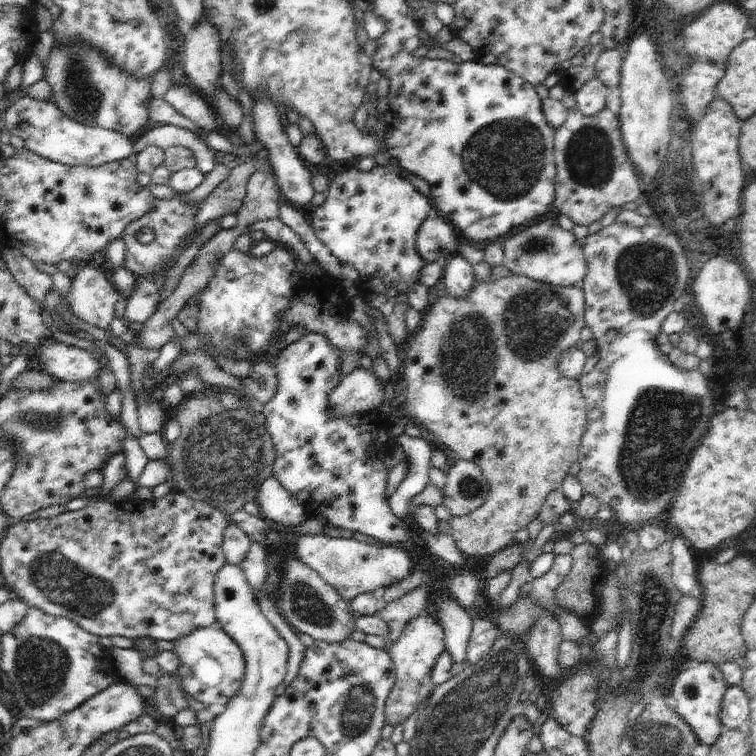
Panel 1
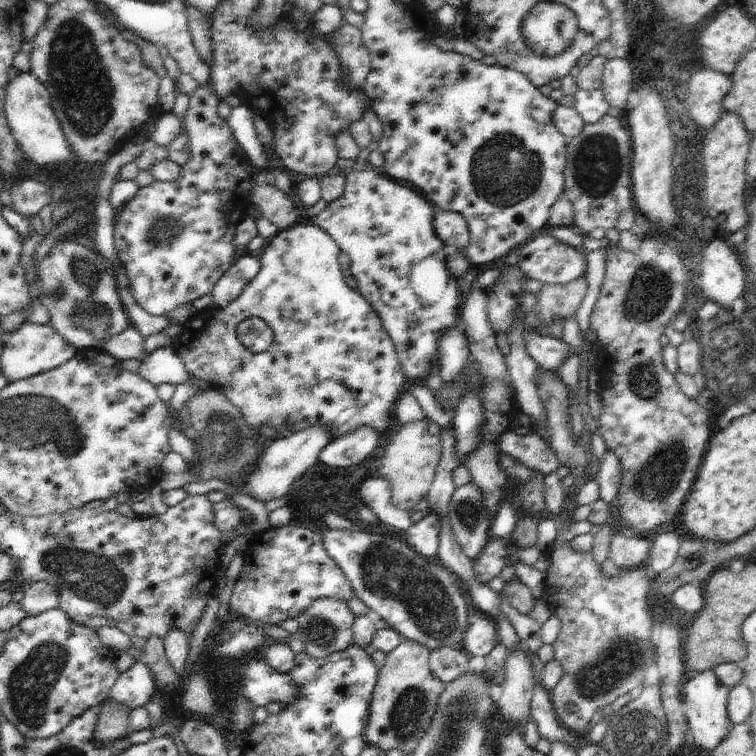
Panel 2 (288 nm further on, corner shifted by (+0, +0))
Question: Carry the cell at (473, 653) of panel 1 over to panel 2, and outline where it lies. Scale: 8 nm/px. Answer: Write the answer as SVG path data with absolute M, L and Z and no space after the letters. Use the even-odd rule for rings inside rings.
M479 616L471 620L459 648L463 648L469 656L487 658L485 654L489 654L497 644L499 644L499 634L495 622L489 620L487 616Z

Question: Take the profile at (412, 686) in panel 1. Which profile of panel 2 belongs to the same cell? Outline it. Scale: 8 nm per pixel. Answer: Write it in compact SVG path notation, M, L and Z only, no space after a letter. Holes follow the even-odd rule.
M403 640L385 656L369 706L369 726L365 726L365 742L369 746L379 746L379 750L399 748L403 754L411 754L417 748L435 714L437 698L445 688L445 684L429 672L429 654L431 648Z

